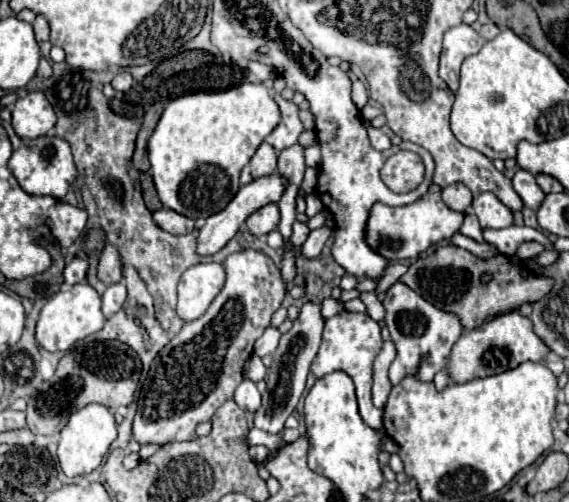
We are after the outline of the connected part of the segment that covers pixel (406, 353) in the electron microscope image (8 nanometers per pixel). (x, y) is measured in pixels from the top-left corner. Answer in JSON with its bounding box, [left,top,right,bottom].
[384,282,462,384]

